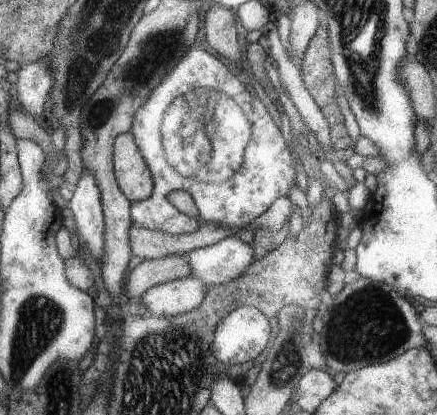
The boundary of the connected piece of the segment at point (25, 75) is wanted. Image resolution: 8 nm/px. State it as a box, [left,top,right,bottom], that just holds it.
[18,60,55,116]

